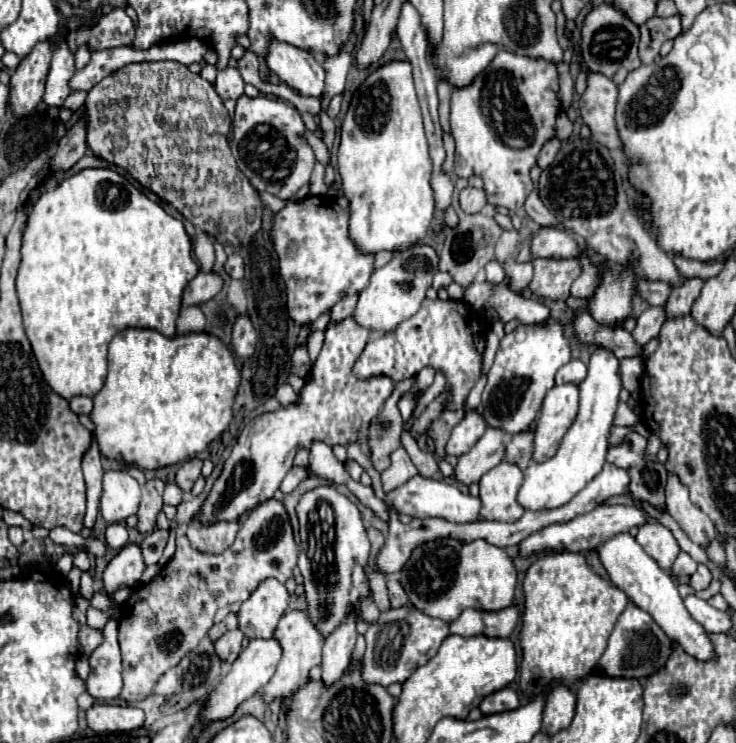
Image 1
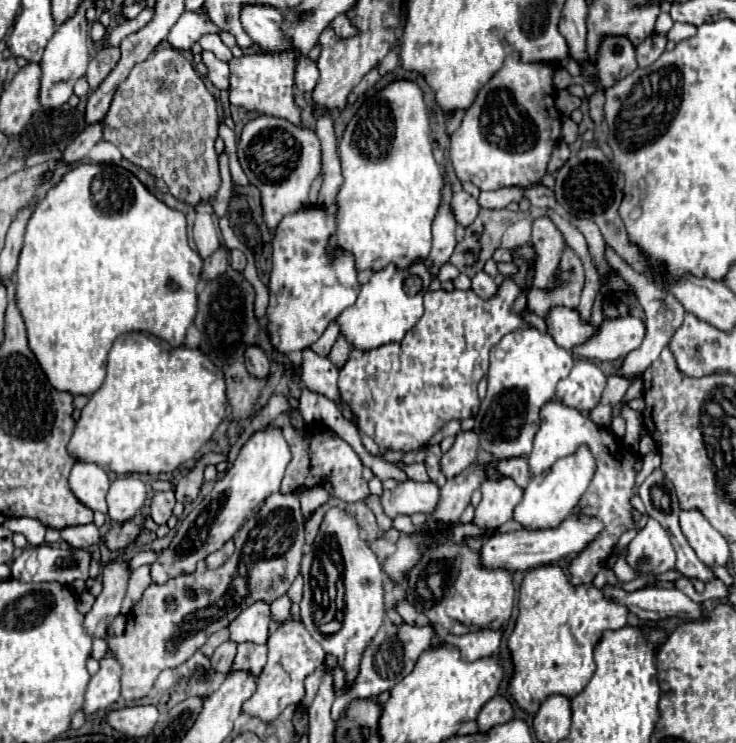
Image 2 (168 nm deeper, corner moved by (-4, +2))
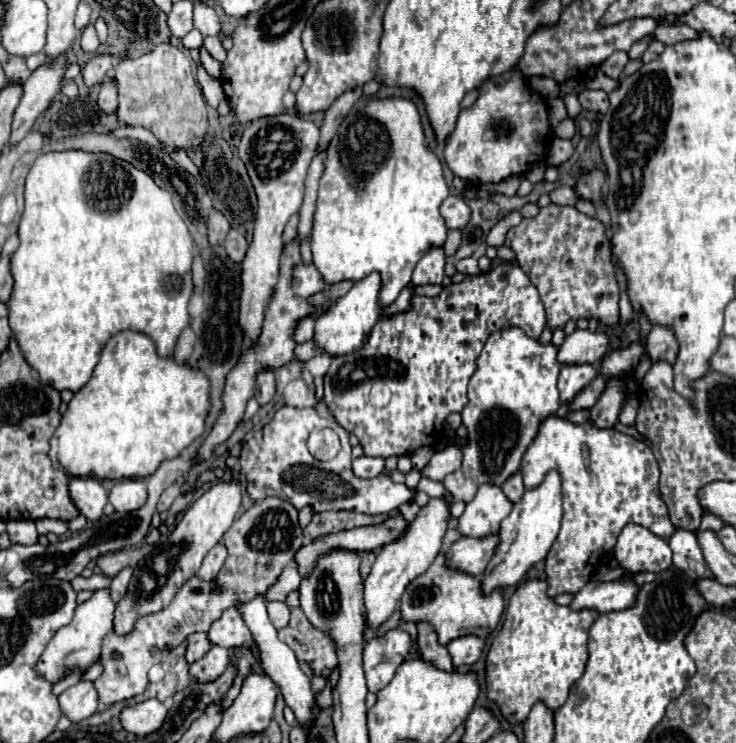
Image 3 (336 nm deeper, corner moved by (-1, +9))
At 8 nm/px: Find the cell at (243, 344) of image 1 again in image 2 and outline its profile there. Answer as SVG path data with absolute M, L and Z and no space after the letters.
M248 346L244 358L246 358L246 368L252 376L256 376L256 378L266 378L268 376L270 362L268 362L268 358L266 358L266 354L260 346Z

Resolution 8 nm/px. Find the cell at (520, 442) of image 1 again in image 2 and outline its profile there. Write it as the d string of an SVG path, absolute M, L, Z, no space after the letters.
M480 450L478 452L478 460L482 460L483 464L494 464L494 468L502 474L502 476L512 476L516 480L516 484L520 484L522 488L528 484L530 480L530 468L528 468L528 460L524 456L518 458L494 458L488 452Z

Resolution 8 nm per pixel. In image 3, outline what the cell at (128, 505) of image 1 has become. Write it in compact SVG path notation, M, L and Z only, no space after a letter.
M143 479L117 481L109 493L109 503L115 511L137 511L147 501L147 485Z

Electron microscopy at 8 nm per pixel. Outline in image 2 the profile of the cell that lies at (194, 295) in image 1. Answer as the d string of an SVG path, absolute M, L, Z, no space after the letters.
M218 248L212 256L208 256L204 260L204 270L202 270L202 280L214 280L218 276L222 276L226 272L228 266L228 258L226 258L228 250L226 248Z

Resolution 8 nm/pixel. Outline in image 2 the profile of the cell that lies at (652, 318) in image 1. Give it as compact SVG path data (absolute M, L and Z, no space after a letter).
M626 316L616 320L604 320L600 324L600 336L596 336L592 344L584 344L584 348L574 348L574 352L590 360L616 360L640 348L644 336L646 324L642 318Z

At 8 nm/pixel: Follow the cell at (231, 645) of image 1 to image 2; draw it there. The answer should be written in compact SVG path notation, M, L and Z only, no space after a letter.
M224 642L216 648L216 652L212 654L212 668L216 672L222 672L222 674L228 674L230 668L232 668L232 662L234 662L234 656L236 656L236 642Z

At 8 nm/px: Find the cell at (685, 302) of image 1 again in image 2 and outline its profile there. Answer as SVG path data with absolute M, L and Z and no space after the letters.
M606 246L606 260L608 260L608 264L610 264L612 268L616 268L616 270L620 272L620 276L624 276L624 280L632 280L632 284L636 284L636 292L634 292L634 294L638 296L638 302L640 302L640 306L644 308L644 314L646 314L646 338L644 338L642 346L640 346L638 350L632 350L632 352L624 358L622 366L618 368L618 374L622 374L622 376L638 376L638 374L642 374L642 372L660 356L662 348L668 346L668 342L672 340L676 328L680 328L680 324L682 324L686 312L684 312L684 306L680 304L680 300L676 300L668 290L664 290L662 286L658 286L652 278L648 278L648 276L638 274L636 270L632 270L632 266L628 266L628 264L626 264L620 256L616 256L616 252L612 252L612 248L608 248L608 246Z

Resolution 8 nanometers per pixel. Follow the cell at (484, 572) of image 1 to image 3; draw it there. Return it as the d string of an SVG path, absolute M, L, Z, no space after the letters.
M439 553L433 565L421 577L417 577L415 581L407 585L401 597L401 605L399 605L403 621L429 623L437 631L441 645L447 645L449 641L463 637L463 635L487 637L499 625L503 607L505 607L503 595L499 589L495 589L491 595L483 595L481 583L477 577L467 575L457 569L449 569L445 565L445 553Z

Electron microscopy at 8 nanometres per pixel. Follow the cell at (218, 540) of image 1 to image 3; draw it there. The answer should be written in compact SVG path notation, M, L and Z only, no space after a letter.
M217 543L207 553L207 557L203 559L203 565L197 571L197 577L203 579L203 581L215 581L217 575L219 575L219 571L221 571L221 567L223 567L223 563L225 563L225 559L227 559L227 549L225 549L223 543Z

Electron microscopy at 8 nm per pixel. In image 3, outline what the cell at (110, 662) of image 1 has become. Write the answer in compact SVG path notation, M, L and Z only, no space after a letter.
M79 681L77 685L65 689L57 699L61 713L73 723L91 717L99 709L97 689L91 681Z

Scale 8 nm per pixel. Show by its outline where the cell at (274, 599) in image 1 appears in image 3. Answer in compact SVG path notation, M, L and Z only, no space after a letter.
M229 607L223 611L223 615L213 621L211 629L207 631L207 637L213 645L219 647L251 647L253 645L253 637L243 621L243 617L239 615L237 607Z

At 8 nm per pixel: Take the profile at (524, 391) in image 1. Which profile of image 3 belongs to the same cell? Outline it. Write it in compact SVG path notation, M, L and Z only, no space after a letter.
M517 327L497 331L487 339L477 357L477 371L473 373L467 391L471 443L467 443L467 455L463 457L461 469L443 481L455 501L469 503L479 485L503 485L519 471L521 457L539 433L539 425L561 407L557 375L563 365L557 361L557 351L555 345L541 345Z

